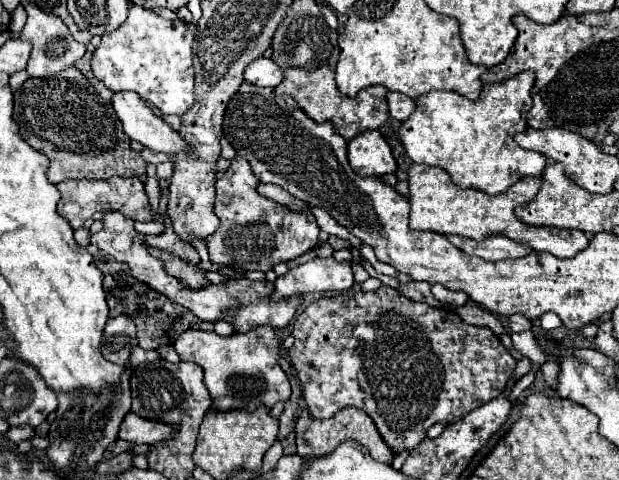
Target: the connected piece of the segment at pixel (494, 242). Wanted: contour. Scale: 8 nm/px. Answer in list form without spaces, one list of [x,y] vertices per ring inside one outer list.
[[[492,235],[490,239],[484,239],[480,243],[472,239],[460,239],[460,237],[448,237],[456,247],[460,247],[468,255],[482,257],[486,261],[500,261],[500,259],[518,259],[528,253],[532,253],[532,247],[526,243],[512,241],[504,235]]]

